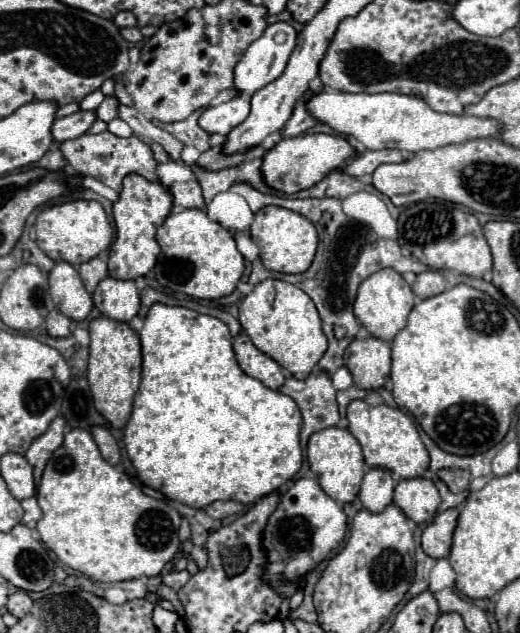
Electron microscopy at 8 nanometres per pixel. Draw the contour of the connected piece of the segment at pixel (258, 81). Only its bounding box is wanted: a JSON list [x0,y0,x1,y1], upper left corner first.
[235,22,297,94]

